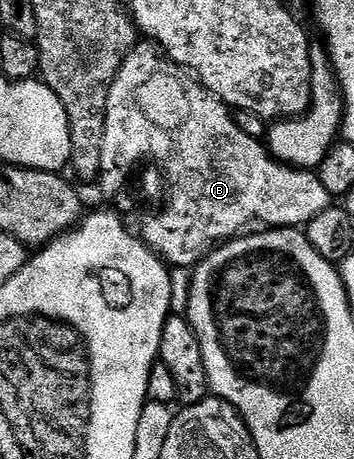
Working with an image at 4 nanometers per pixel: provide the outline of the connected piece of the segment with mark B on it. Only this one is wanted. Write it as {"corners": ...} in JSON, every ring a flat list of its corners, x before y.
{"corners":[[150,41,136,42,134,49,125,57,109,89,109,105,105,113,105,137,101,141,101,171,97,183,98,186,103,186,104,197,112,203,108,204,122,217,127,230,143,240,164,263,172,268,194,268,195,264,216,245,250,232,252,229,302,228,313,217,317,217,317,213,321,213,333,203,333,196,325,193,325,185,321,185,318,174,314,170,290,167,288,163,279,162,260,140,249,137,249,133,245,133,245,129,237,125,232,108,221,102,212,91,208,91,196,76,188,73,179,64,171,62,166,54]]}

